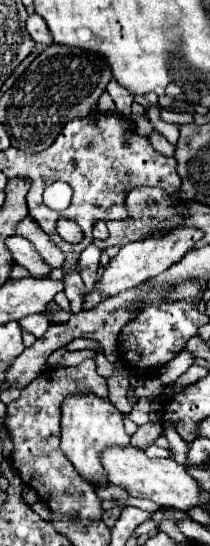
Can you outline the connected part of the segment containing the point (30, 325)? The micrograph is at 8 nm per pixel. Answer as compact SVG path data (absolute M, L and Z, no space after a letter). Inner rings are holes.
M44 314L26 316L26 318L19 320L18 323L24 328L24 330L26 330L26 332L34 334L36 338L42 338L44 332L48 330L48 326L50 326L50 322L44 318Z

